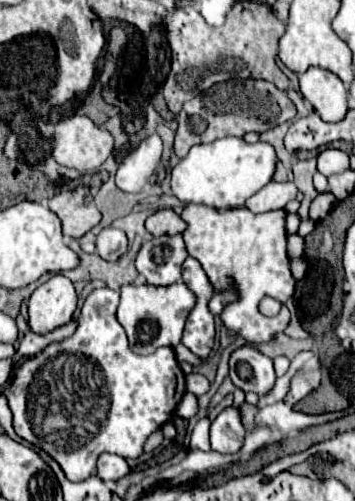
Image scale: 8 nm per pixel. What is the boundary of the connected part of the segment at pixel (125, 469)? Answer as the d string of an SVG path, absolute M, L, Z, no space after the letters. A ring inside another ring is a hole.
M101 454L97 460L97 476L101 480L121 480L131 472L125 458L115 454Z

